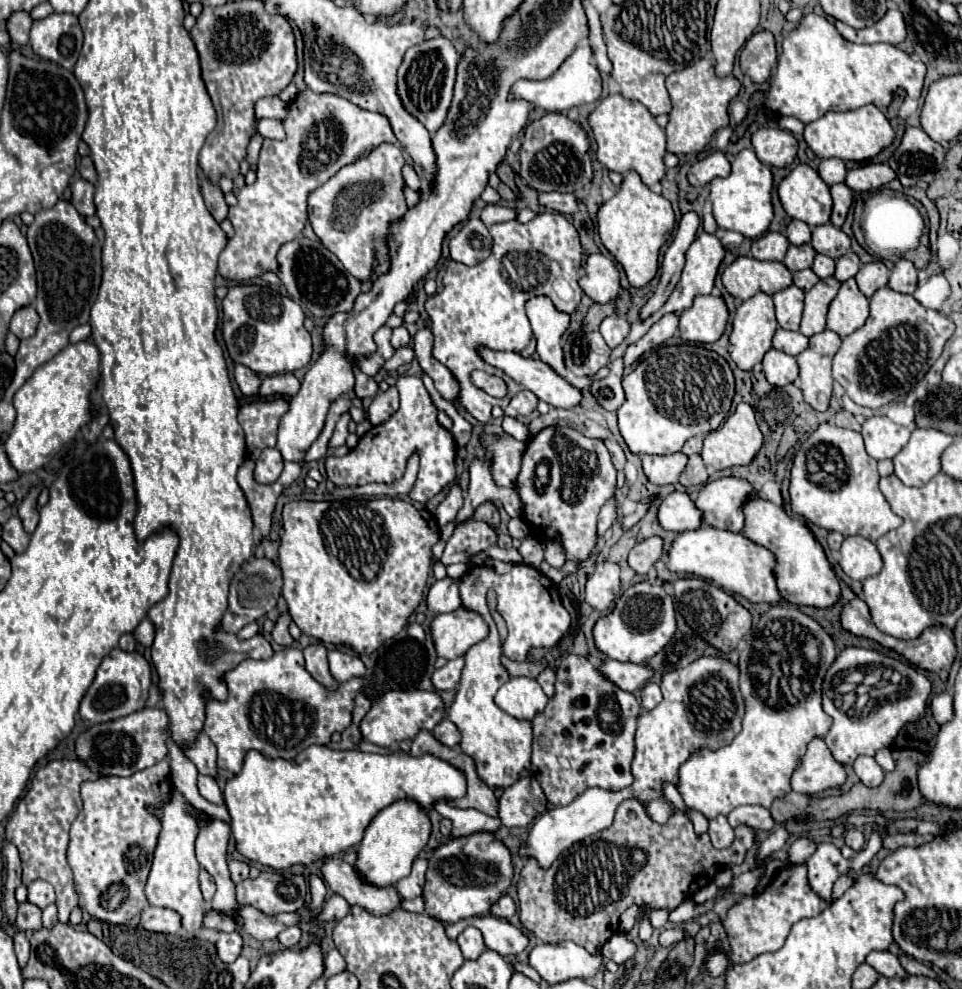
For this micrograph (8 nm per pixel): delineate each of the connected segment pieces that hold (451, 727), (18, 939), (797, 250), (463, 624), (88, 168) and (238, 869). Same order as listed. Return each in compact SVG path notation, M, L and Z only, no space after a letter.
M443 719L441 723L437 723L437 727L433 729L433 733L437 735L437 739L441 743L445 743L447 747L457 747L459 741L461 741L461 733L457 731L455 723L449 721L449 719Z
M17 931L15 933L15 955L17 955L17 961L21 963L21 967L25 967L27 959L29 959L29 941L25 937L23 931Z
M791 245L783 263L785 267L793 273L793 271L801 271L801 269L807 269L813 265L813 259L815 259L815 251L811 245Z
M459 607L453 613L435 615L431 623L431 635L437 655L443 659L455 659L485 639L487 627L481 615L473 615L473 611L461 611Z
M83 157L81 159L81 165L79 165L79 175L91 183L97 181L97 173L95 173L95 167L93 167L93 161L91 157Z
M229 861L229 871L233 883L239 883L241 879L249 877L249 865L245 861Z

